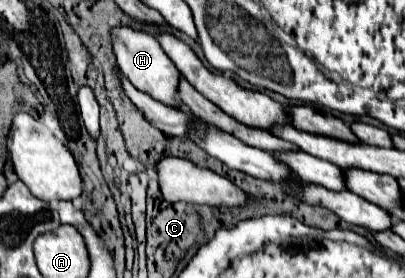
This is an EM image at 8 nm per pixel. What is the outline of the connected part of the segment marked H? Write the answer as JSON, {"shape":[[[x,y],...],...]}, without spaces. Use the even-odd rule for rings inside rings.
{"shape":[[[127,26],[115,28],[113,30],[113,50],[115,50],[115,56],[117,56],[117,66],[121,68],[125,78],[137,90],[149,94],[151,98],[155,98],[157,102],[161,102],[165,106],[171,106],[171,108],[181,106],[181,100],[177,96],[177,86],[179,86],[179,80],[181,80],[181,72],[175,68],[171,58],[163,52],[161,44],[153,36],[149,36],[147,32],[131,30]]]}

